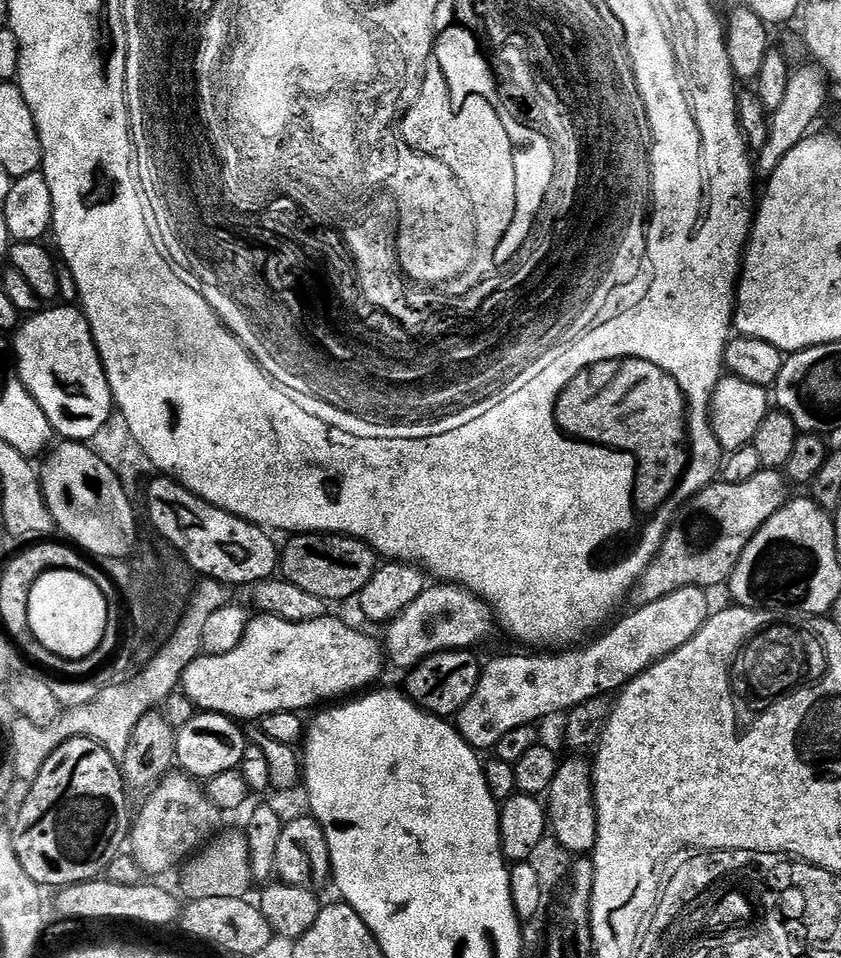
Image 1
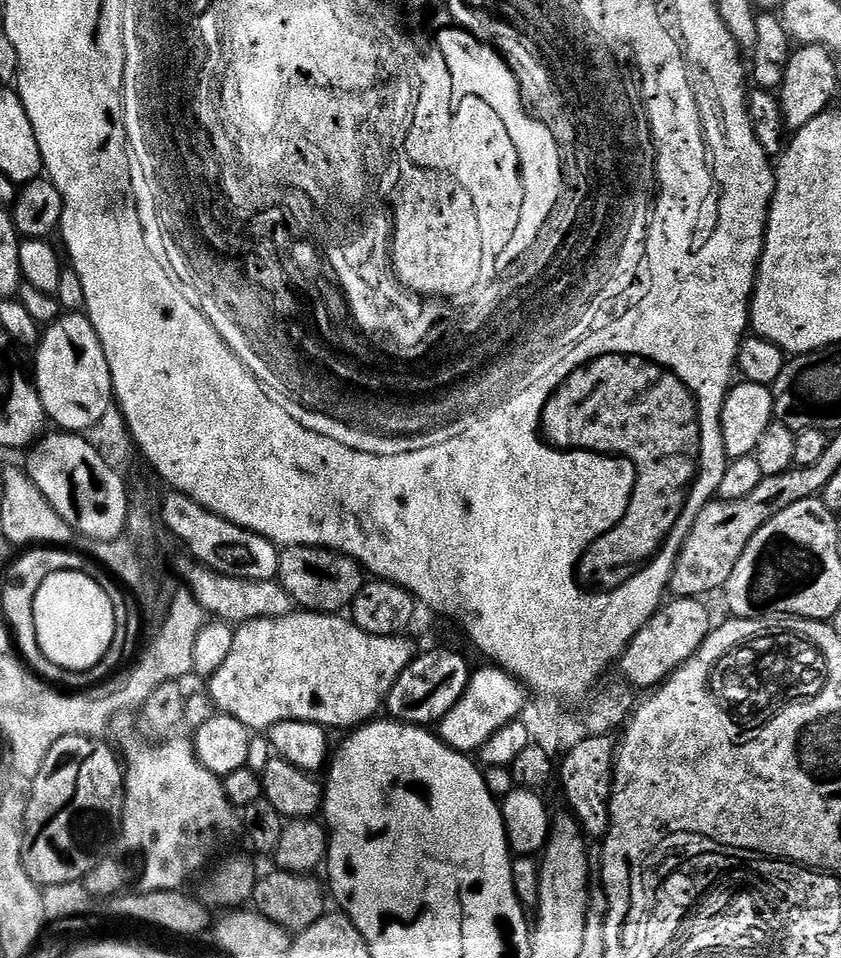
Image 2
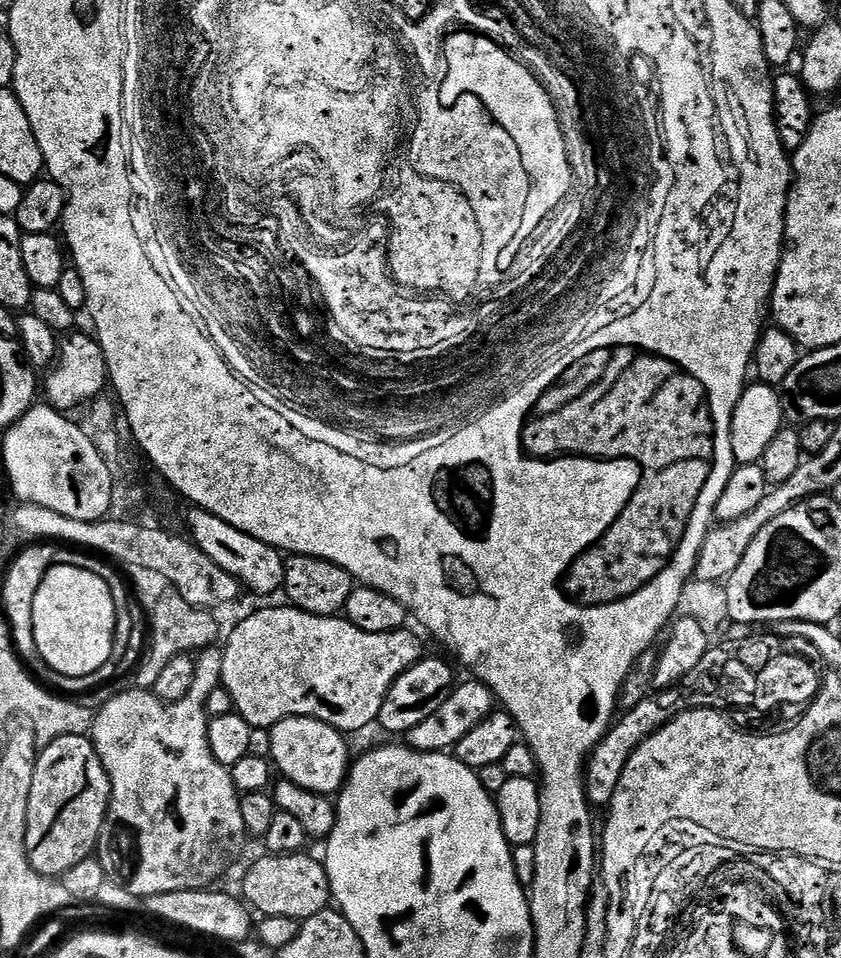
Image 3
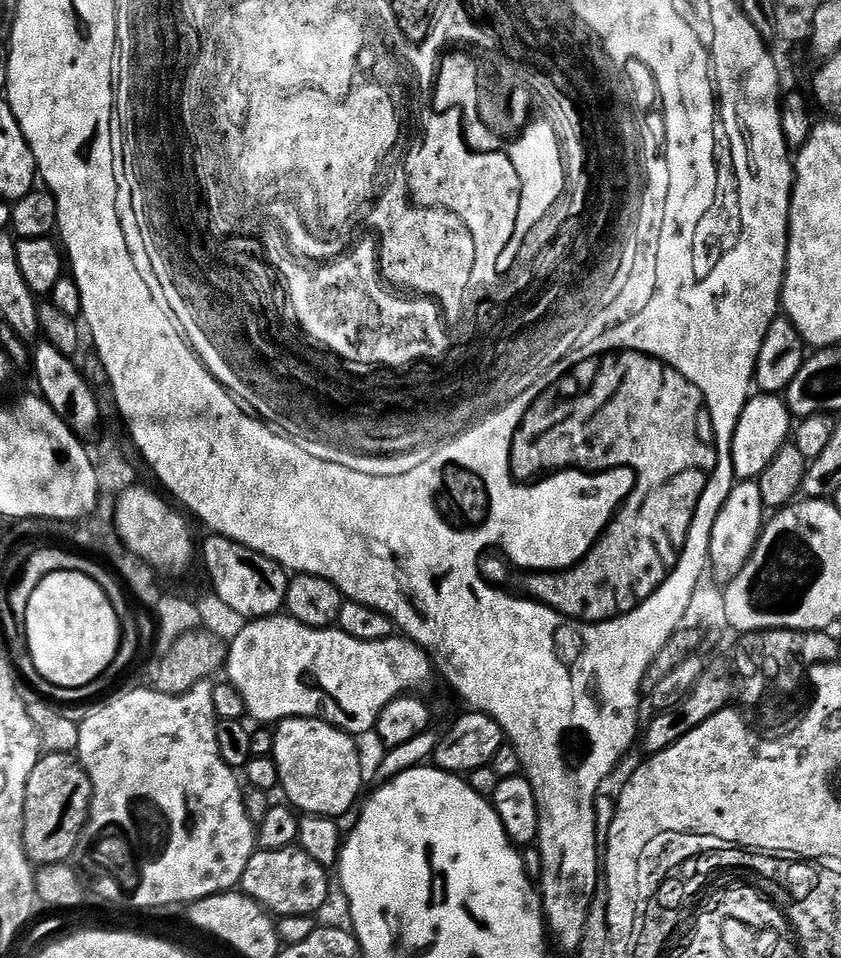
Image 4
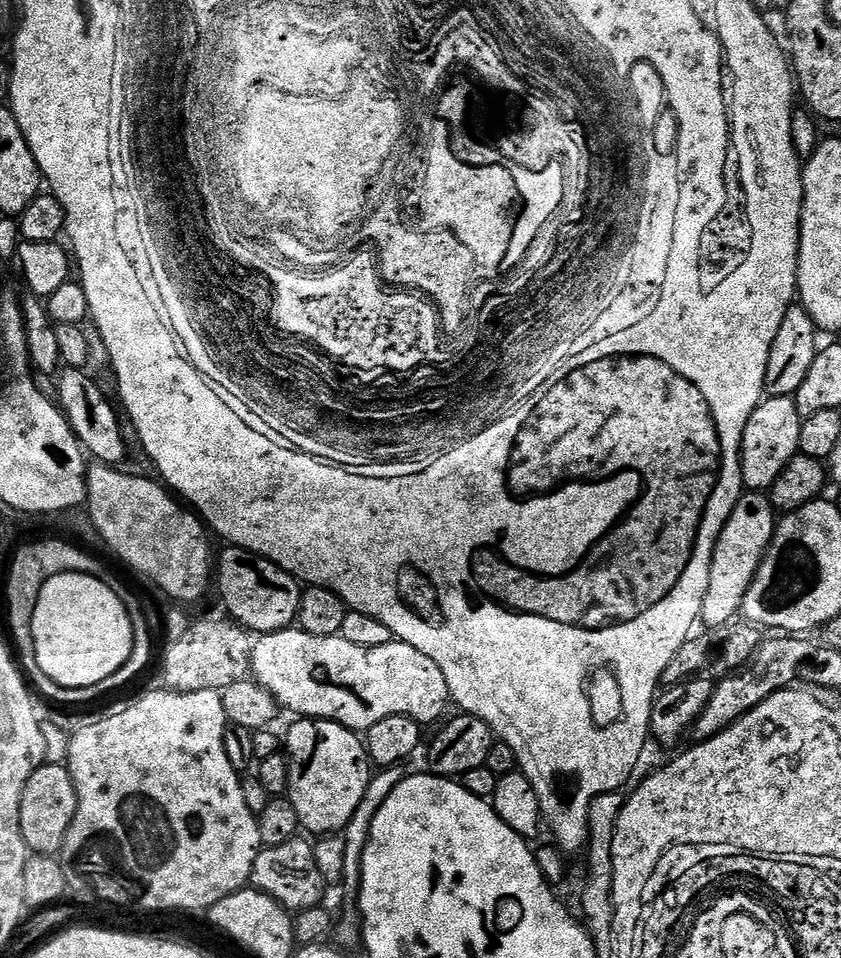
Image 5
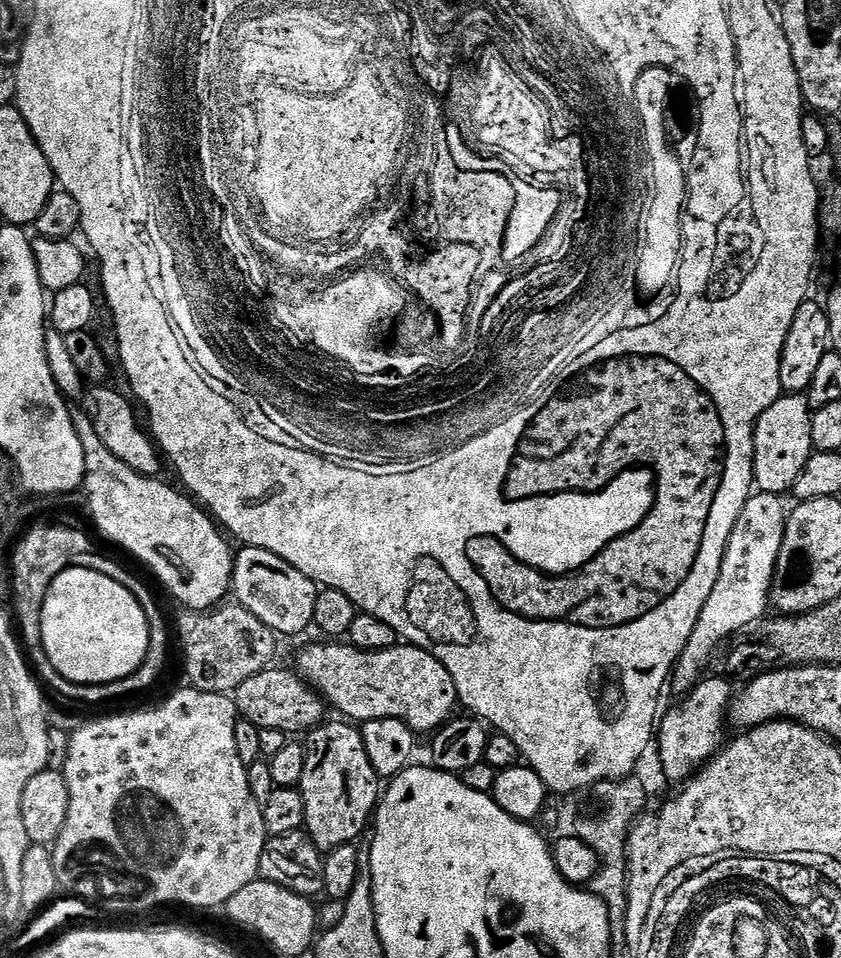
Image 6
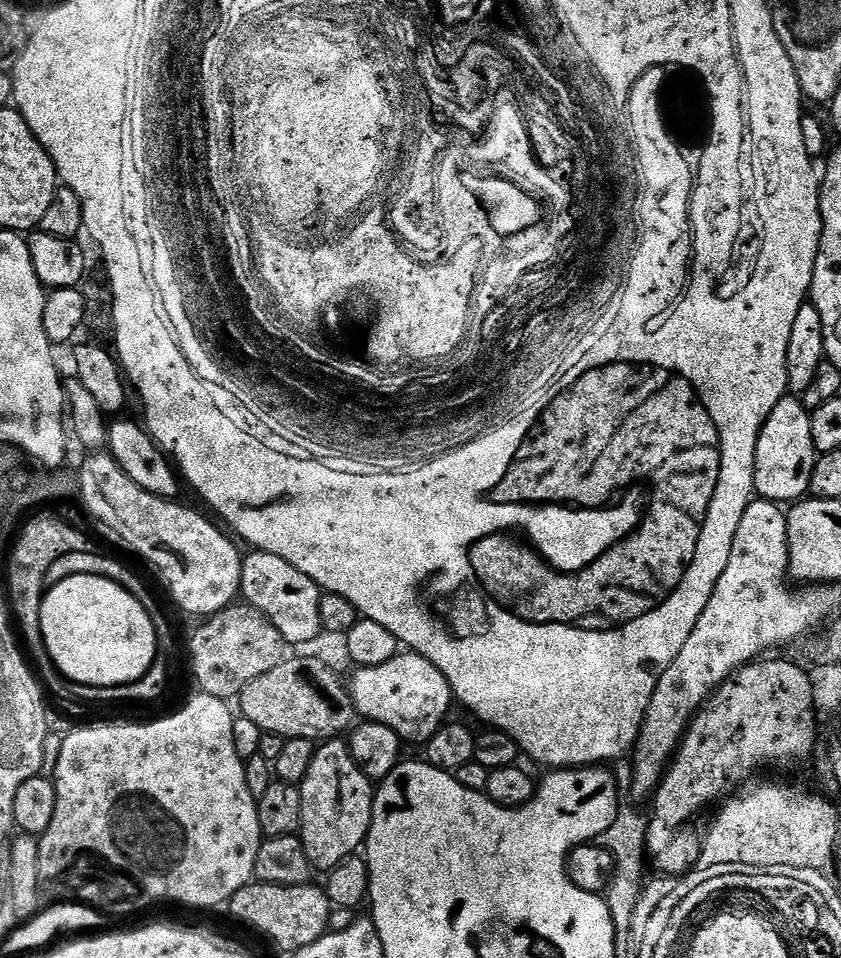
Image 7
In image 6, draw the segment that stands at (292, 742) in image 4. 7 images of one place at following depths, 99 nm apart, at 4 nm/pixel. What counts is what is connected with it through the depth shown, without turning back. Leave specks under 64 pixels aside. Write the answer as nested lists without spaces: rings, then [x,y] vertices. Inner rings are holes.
[[[324,722],[319,727],[313,728],[310,732],[310,738],[312,738],[312,748],[307,749],[308,757],[306,758],[306,770],[302,770],[302,778],[298,785],[302,798],[306,802],[306,818],[304,819],[304,828],[309,836],[315,842],[317,848],[321,853],[328,854],[333,848],[341,848],[344,844],[352,844],[356,842],[356,839],[364,832],[364,827],[369,827],[370,821],[373,819],[374,813],[378,807],[378,801],[382,795],[382,780],[381,777],[376,775],[374,766],[370,766],[370,758],[366,754],[366,746],[364,745],[363,731],[355,723],[352,722],[340,722],[344,724],[329,724]]]

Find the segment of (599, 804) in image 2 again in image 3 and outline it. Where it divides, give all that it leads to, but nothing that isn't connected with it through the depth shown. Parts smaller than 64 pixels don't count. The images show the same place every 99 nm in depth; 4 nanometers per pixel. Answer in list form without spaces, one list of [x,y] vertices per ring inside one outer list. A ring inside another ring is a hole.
[[[660,690],[657,696],[655,694],[645,696],[642,702],[638,702],[638,706],[634,706],[634,710],[623,713],[613,723],[608,735],[604,738],[604,743],[588,757],[584,789],[588,795],[589,805],[607,806],[612,803],[618,778],[622,778],[622,770],[626,770],[626,762],[630,762],[634,752],[660,728],[664,728],[675,716],[679,716],[681,711],[680,702],[674,697],[672,691]]]

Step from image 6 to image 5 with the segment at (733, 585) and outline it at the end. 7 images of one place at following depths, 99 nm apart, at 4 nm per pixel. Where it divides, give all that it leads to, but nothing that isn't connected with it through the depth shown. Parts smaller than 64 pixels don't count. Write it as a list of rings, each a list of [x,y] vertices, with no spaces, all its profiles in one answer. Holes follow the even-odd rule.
[[[748,490],[740,497],[732,516],[726,522],[716,543],[710,568],[710,586],[704,599],[702,620],[708,628],[720,628],[737,619],[744,606],[744,595],[748,592],[756,571],[764,560],[764,553],[772,543],[776,532],[778,513],[772,501],[763,491]]]

